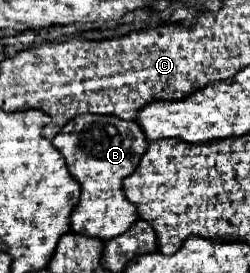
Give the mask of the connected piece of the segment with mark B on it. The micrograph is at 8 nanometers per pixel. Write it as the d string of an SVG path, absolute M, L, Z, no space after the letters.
M78 114L54 136L52 144L66 160L68 172L78 180L82 194L80 202L70 214L70 228L76 234L110 240L124 234L136 220L136 206L126 200L122 192L122 178L132 174L148 146L144 132L136 122L122 120L110 114Z

